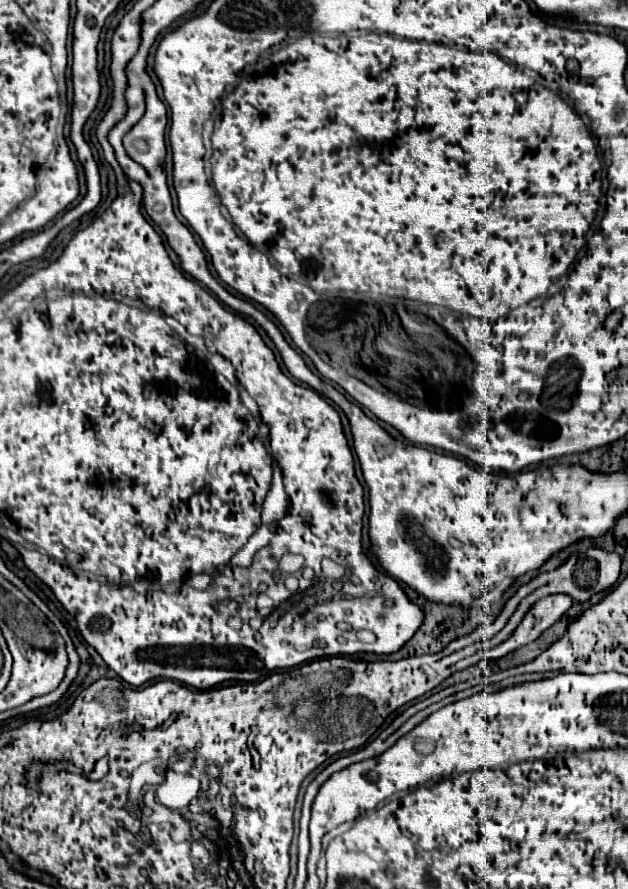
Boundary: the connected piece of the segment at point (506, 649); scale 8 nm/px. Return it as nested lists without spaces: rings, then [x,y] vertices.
[[[562,593],[546,595],[540,601],[536,601],[524,615],[522,623],[514,629],[514,633],[504,643],[500,643],[500,657],[516,651],[522,645],[536,641],[548,627],[552,627],[564,615],[564,611],[570,609],[570,605],[570,595]]]

